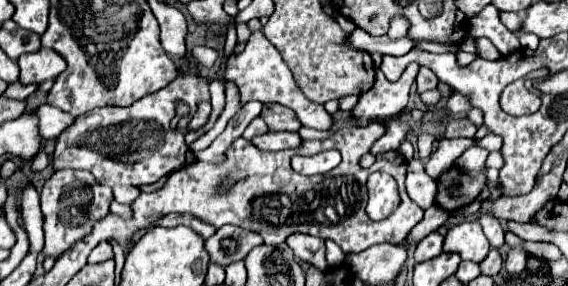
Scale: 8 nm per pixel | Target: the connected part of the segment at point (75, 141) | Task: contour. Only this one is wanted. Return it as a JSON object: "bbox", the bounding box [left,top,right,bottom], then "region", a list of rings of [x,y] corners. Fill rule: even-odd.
{"bbox":[53,74,209,186],"region":[[[185,74],[175,78],[169,86],[137,100],[129,108],[101,108],[93,114],[79,116],[73,126],[69,126],[55,144],[53,166],[55,170],[73,168],[89,170],[103,186],[117,184],[155,184],[171,170],[185,162],[187,144],[183,130],[197,110],[199,100],[209,100],[209,82],[197,74]],[[181,100],[189,106],[189,116],[179,120],[177,130],[169,130],[169,122],[175,116],[175,102]]]}

